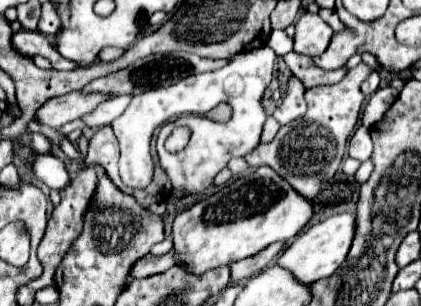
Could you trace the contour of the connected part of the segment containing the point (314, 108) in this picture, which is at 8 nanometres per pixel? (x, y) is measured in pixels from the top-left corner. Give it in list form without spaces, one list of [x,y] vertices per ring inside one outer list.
[[[359,64],[347,72],[347,76],[337,84],[327,86],[315,86],[305,90],[307,100],[307,112],[293,120],[287,126],[281,126],[277,136],[269,144],[259,144],[251,154],[245,156],[247,164],[253,168],[259,168],[263,164],[271,166],[281,178],[285,178],[297,194],[303,194],[303,198],[311,200],[321,190],[321,184],[325,180],[331,180],[345,156],[347,140],[355,130],[361,106],[363,106],[363,92],[359,90],[359,84],[371,74],[371,68],[367,64]]]

